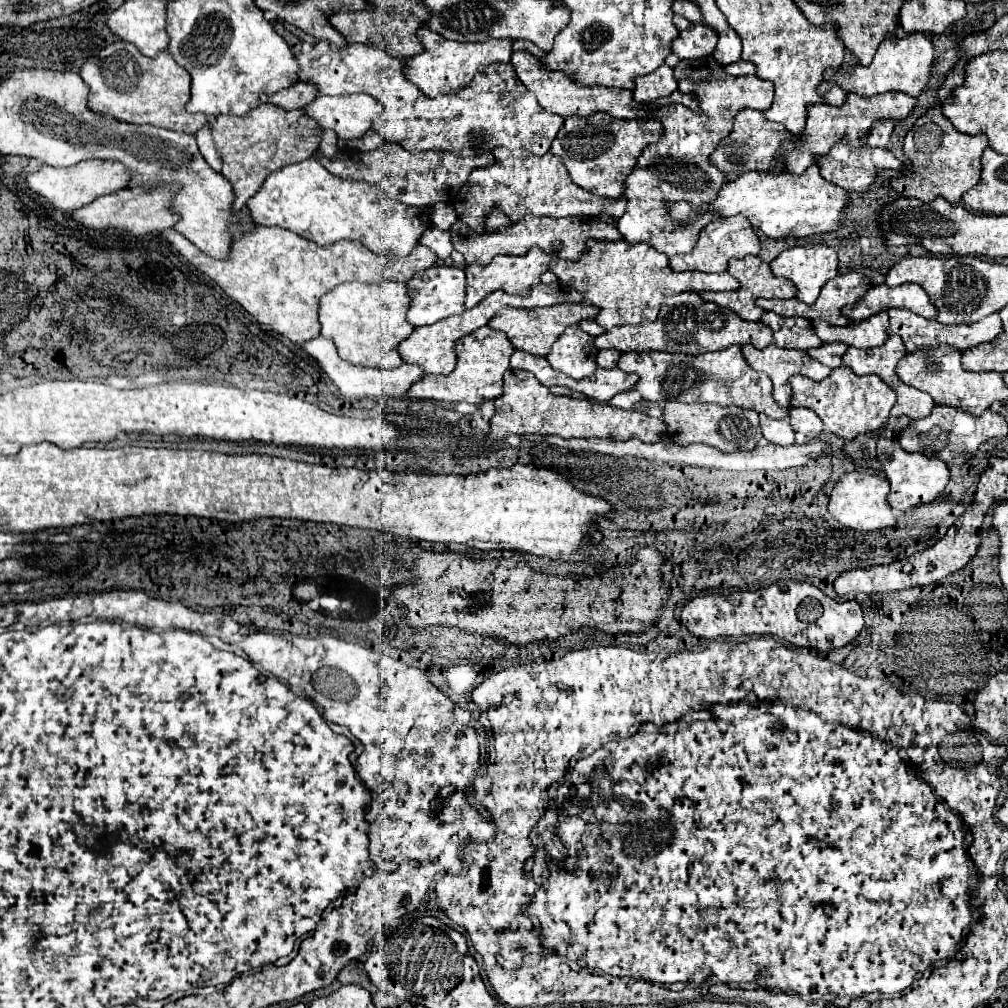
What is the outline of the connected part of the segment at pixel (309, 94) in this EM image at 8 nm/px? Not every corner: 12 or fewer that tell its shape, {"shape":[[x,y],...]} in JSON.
{"shape":[[312,82],[270,96],[274,106],[298,110],[312,102],[318,88]]}

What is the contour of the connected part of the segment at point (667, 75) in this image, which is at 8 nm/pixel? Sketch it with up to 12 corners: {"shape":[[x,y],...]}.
{"shape":[[662,64],[638,78],[636,102],[654,102],[678,90],[674,70]]}

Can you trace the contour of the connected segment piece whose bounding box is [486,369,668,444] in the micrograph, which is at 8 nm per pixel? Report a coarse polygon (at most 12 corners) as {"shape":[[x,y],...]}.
{"shape":[[509,369],[488,444],[512,434],[666,440],[660,418],[554,396]]}

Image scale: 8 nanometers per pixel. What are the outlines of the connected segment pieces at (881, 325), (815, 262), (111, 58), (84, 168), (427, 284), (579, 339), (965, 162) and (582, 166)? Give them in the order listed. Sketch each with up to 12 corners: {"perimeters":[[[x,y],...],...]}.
{"perimeters":[[[888,312],[844,328],[824,320],[814,324],[822,342],[856,348],[888,340]],[[824,244],[784,250],[774,276],[794,282],[796,298],[814,304],[838,276],[836,250]],[[114,42],[82,66],[90,108],[196,134],[190,74]],[[114,160],[70,168],[42,166],[30,190],[58,210],[80,210],[128,188],[130,170]],[[434,266],[408,282],[408,322],[462,314],[464,270]],[[572,326],[546,360],[582,380],[596,372],[594,338]],[[928,110],[908,130],[892,188],[958,204],[980,180],[986,136]],[[570,116],[552,154],[606,198],[624,192],[656,118]]]}

